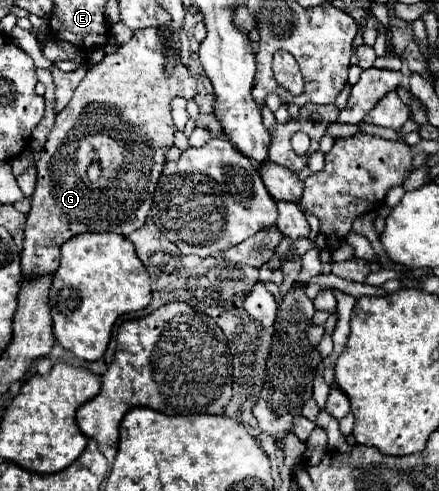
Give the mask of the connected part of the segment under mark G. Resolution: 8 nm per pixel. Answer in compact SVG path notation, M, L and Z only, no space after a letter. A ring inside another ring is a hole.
M156 28L136 30L128 44L122 44L116 54L104 56L100 64L86 72L86 78L76 88L70 104L56 114L54 128L40 150L36 160L38 184L32 196L32 208L26 220L26 236L22 250L22 278L48 276L56 272L60 260L60 246L74 234L82 232L116 232L128 236L132 230L140 228L152 206L152 194L158 176L164 168L164 154L174 144L174 120L170 114L170 102L176 96L192 98L196 96L196 78L188 72L184 64L176 64L172 74L164 74L164 54ZM128 132L138 136L138 158L134 158L134 140L120 138ZM98 160L102 166L102 178L88 182L86 168L90 162Z

